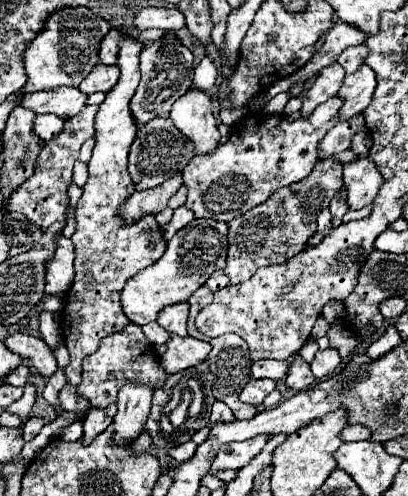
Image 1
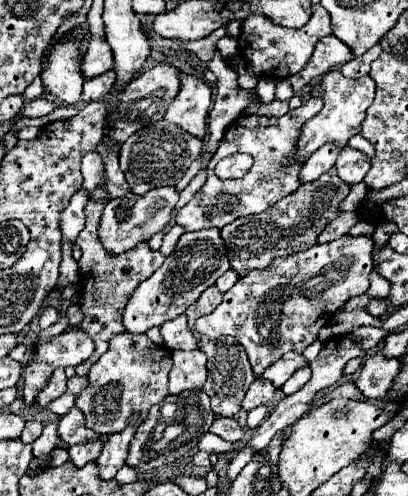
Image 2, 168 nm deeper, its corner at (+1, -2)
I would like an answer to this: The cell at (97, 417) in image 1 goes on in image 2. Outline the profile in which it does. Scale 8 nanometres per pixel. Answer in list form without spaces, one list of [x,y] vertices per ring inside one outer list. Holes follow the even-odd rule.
[[[87,442],[87,444],[75,444],[69,448],[69,456],[71,456],[71,462],[77,466],[77,468],[83,468],[85,464],[89,462],[95,462],[101,454],[101,448],[103,444],[101,442]]]

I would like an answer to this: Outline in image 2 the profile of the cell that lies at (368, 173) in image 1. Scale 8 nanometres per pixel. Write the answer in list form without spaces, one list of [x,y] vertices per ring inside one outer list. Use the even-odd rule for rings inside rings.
[[[347,146],[339,152],[335,168],[337,168],[337,174],[341,176],[341,180],[353,186],[365,178],[365,174],[371,168],[371,160],[365,154],[361,154],[359,150],[353,150]]]

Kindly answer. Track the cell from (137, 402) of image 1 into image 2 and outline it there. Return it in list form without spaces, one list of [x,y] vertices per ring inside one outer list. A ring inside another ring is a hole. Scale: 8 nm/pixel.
[[[137,426],[125,428],[119,434],[107,436],[109,442],[103,446],[101,456],[97,458],[97,468],[99,468],[99,480],[113,480],[117,470],[123,468],[125,458],[127,458],[127,448],[131,442],[131,436],[135,434]]]

